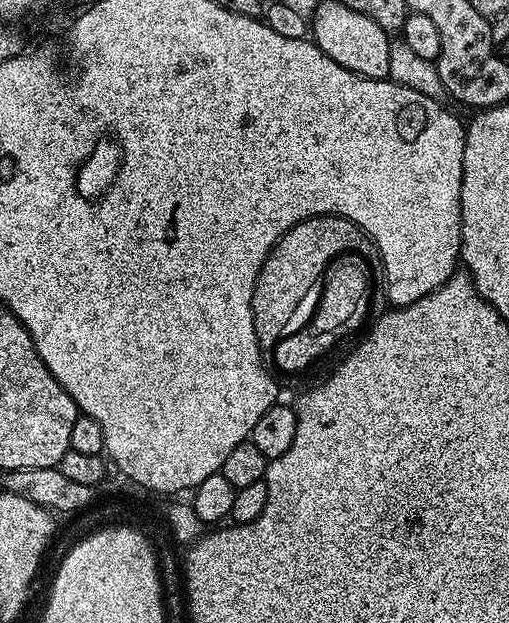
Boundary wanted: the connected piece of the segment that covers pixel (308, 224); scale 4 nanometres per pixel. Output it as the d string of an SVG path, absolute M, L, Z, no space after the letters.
M328 215L305 219L285 231L285 235L281 235L279 242L271 248L265 263L261 263L251 304L257 343L260 349L267 351L263 355L264 365L274 366L275 355L271 351L274 351L277 343L301 331L301 327L309 323L323 294L323 277L331 266L331 260L342 253L358 253L367 260L372 270L382 270L383 260L371 238L344 217Z

